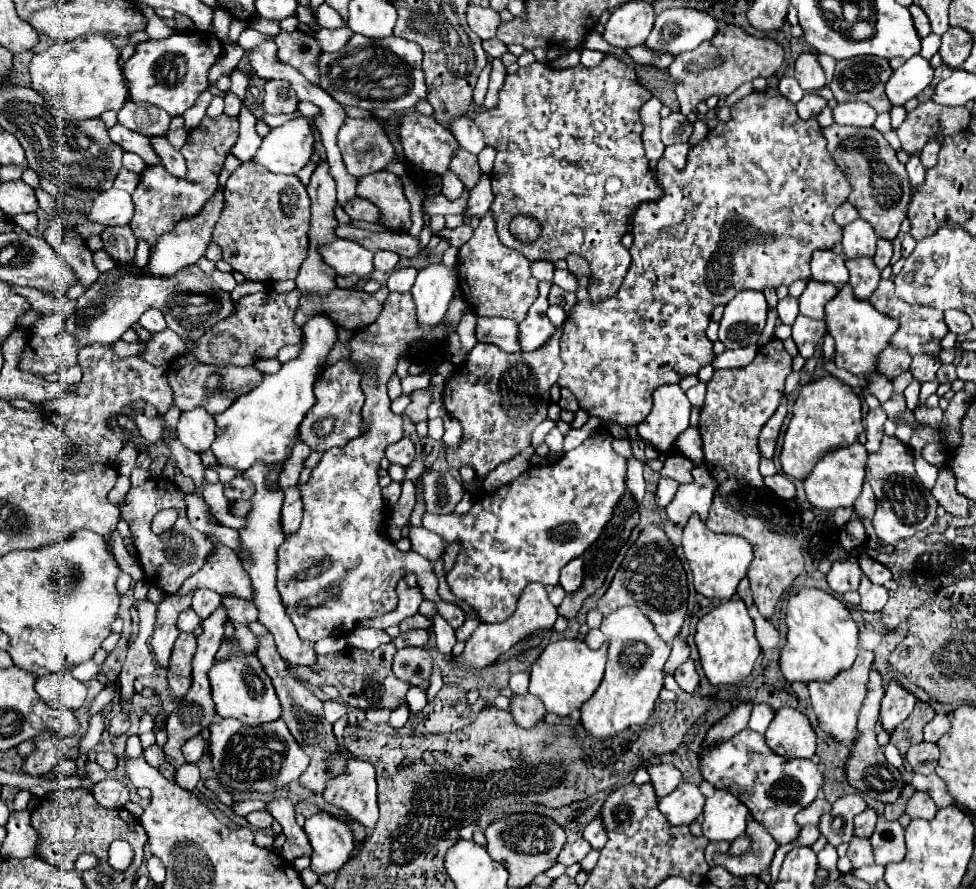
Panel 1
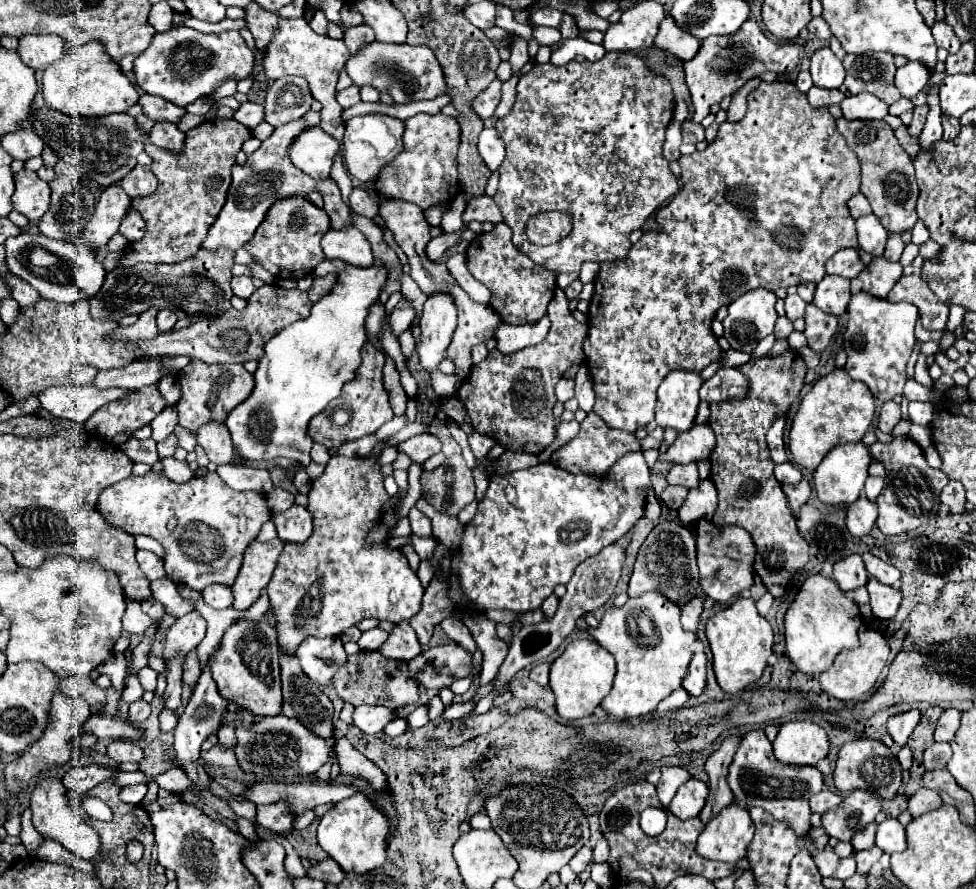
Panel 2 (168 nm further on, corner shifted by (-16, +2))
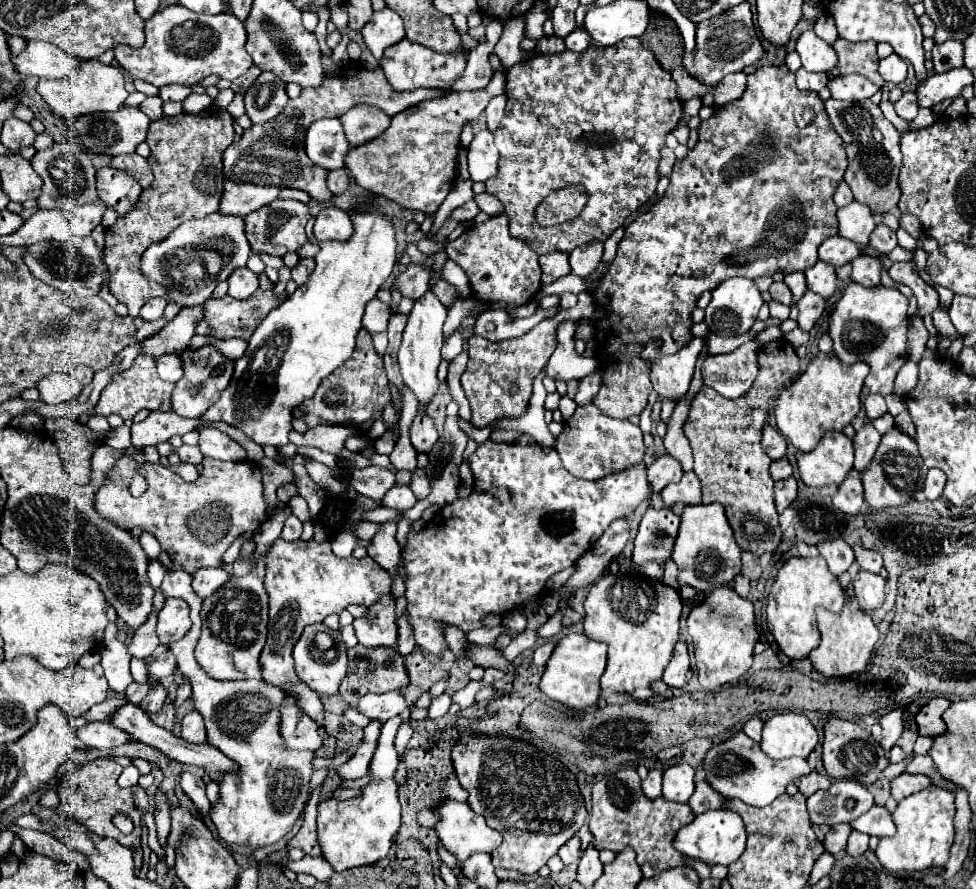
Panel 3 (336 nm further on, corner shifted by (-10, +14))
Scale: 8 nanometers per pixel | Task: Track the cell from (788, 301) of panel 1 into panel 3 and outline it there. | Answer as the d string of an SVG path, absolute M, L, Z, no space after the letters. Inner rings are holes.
M772 283L770 295L774 301L780 301L784 305L792 305L792 291L788 289L786 283Z

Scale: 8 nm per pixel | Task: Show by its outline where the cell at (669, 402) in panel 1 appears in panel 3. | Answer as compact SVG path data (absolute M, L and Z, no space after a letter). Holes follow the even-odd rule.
M696 337L676 355L662 357L654 341L646 345L646 349L642 351L642 357L652 363L650 381L660 399L678 403L688 393L688 387L696 369L696 361L704 347L706 347L706 341Z

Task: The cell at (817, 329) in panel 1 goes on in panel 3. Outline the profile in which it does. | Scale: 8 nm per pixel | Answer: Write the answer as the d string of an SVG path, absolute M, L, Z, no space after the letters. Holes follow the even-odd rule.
M806 291L802 295L802 299L796 303L796 307L800 309L800 313L798 313L798 325L800 325L802 331L808 333L814 327L814 323L820 319L820 315L824 313L826 301L822 297L818 297L816 293Z

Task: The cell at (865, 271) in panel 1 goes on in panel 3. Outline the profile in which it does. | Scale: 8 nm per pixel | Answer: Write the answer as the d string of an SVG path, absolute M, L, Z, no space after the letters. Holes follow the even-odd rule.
M860 255L852 261L852 281L860 283L864 287L876 287L876 285L880 285L882 267L884 267L882 259Z

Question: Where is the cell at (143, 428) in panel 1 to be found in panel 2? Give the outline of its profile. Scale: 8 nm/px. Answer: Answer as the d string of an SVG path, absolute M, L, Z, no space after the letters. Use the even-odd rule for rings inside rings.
M166 407L152 423L152 439L154 441L162 441L168 433L174 431L174 427L178 425L178 417L176 417L176 409L174 407Z

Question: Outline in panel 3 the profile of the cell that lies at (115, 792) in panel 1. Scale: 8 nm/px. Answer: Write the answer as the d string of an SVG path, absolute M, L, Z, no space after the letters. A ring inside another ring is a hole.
M128 765L128 767L124 767L122 775L118 777L118 785L120 787L134 787L138 783L138 779L140 779L140 771L134 765Z

